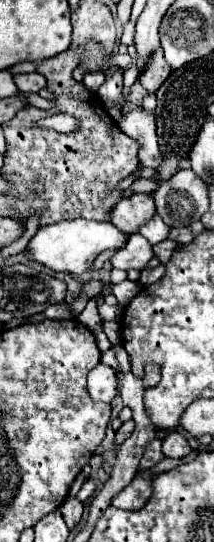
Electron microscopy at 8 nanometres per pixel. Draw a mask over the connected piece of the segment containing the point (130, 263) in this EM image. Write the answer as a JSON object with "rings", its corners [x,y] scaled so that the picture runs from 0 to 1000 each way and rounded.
{"rings":[[[617,430],[589,445],[589,456],[570,456],[570,463],[542,463],[514,474],[514,485],[542,496],[589,496],[589,500],[645,496],[645,500],[664,500],[710,474],[720,474],[710,452],[682,441],[664,441],[654,430]]]}

